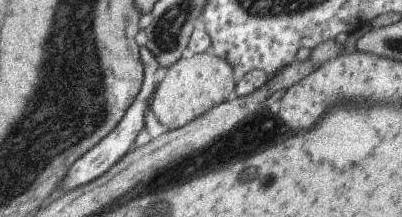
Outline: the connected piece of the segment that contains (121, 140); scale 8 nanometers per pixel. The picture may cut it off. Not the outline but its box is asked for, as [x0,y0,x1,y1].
[57,47,160,193]

